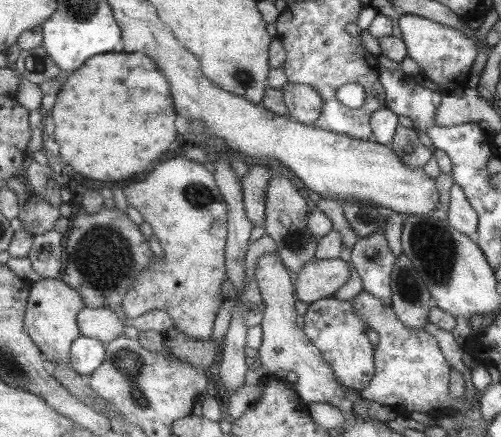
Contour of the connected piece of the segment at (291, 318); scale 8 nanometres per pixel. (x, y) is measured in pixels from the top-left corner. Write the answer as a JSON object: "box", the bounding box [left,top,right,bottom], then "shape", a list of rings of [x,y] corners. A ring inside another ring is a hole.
{"box":[255,252,347,403],"shape":[[[269,252],[259,256],[255,264],[256,284],[262,297],[259,307],[263,311],[261,319],[261,345],[257,349],[259,364],[268,373],[278,370],[294,372],[297,376],[292,385],[300,400],[308,402],[330,403],[338,396],[342,399],[347,389],[337,381],[331,366],[323,359],[319,349],[308,340],[302,330],[296,328],[296,312],[294,312],[294,286],[288,270],[282,264],[280,257]]]}

